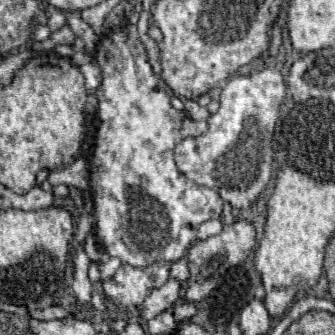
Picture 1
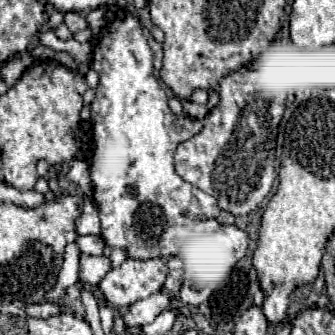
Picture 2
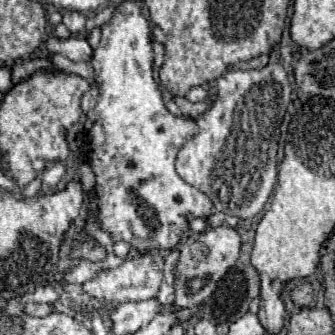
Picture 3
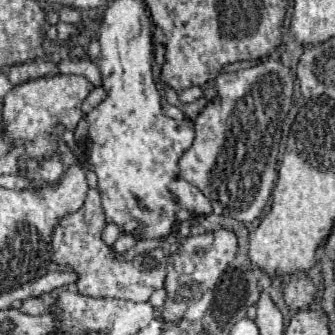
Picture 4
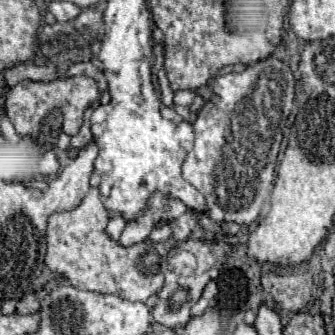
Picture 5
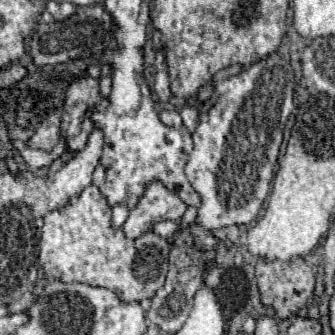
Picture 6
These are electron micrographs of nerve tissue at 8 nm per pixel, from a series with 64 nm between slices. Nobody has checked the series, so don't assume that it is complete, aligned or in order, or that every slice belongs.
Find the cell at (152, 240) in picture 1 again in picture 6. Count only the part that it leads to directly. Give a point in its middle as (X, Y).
(138, 148)

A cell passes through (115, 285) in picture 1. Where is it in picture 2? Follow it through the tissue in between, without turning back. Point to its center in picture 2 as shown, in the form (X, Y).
(136, 280)

